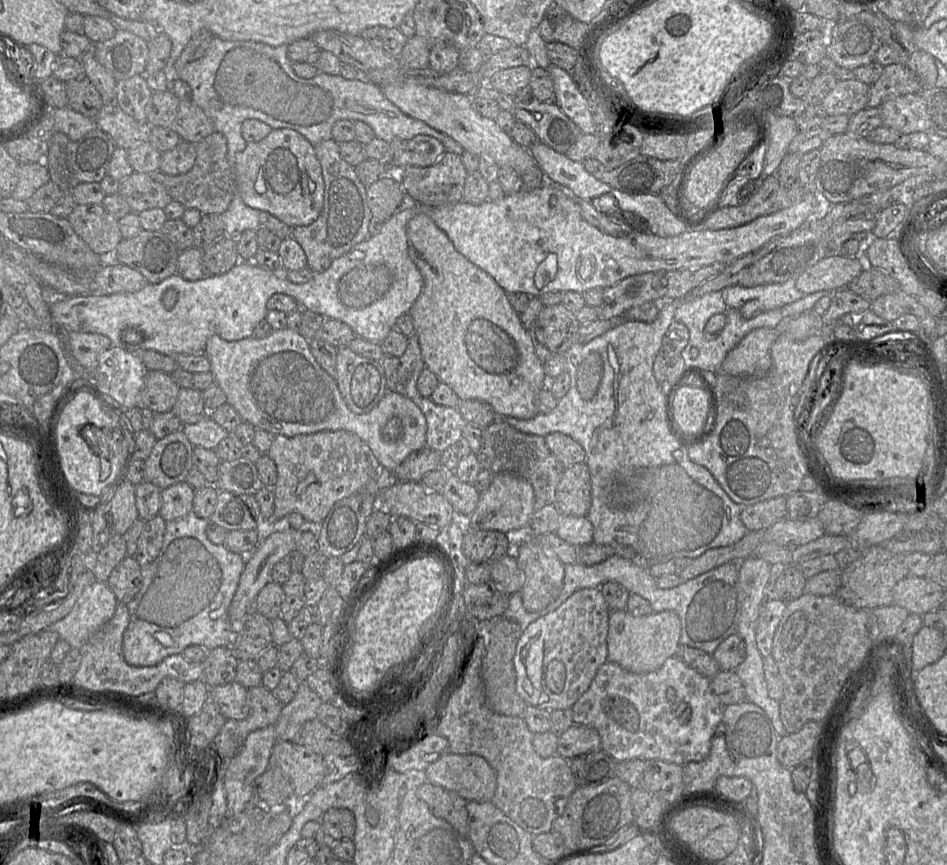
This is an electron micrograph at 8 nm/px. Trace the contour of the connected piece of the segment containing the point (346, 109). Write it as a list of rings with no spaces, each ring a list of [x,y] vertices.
[[[214,37],[205,55],[185,66],[178,74],[178,78],[191,87],[193,103],[212,121],[215,132],[225,136],[227,159],[234,173],[236,155],[247,145],[242,136],[242,125],[250,119],[260,120],[273,130],[293,129],[314,147],[333,138],[332,128],[337,121],[350,120],[368,124],[376,138],[390,144],[395,138],[408,141],[417,135],[428,135],[438,139],[447,152],[460,156],[464,152],[450,136],[403,113],[387,99],[380,86],[364,77],[348,80],[341,75],[323,72],[311,79],[298,77],[288,57],[288,46],[271,47],[260,42],[226,41]]]

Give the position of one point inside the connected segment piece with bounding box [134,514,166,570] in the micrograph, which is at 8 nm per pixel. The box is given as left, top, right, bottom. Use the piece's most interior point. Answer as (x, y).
(150, 541)

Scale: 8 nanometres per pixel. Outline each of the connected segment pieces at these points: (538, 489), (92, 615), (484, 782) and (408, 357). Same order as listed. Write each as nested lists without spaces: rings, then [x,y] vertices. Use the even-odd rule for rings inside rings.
[[[504,419],[497,420],[485,429],[485,439],[477,453],[483,469],[494,474],[512,474],[526,479],[534,489],[537,508],[554,505],[556,489],[565,467],[550,451],[545,438],[520,432]]]
[[[95,581],[83,589],[70,612],[62,619],[52,624],[49,629],[56,632],[60,639],[67,641],[72,648],[80,649],[101,626],[103,626],[113,617],[117,603],[118,601],[116,596],[110,589],[107,582]]]
[[[447,752],[425,770],[427,781],[455,792],[467,801],[491,801],[497,789],[497,774],[486,759],[475,754]]]
[[[414,334],[403,356],[388,356],[383,360],[390,390],[395,391],[413,401],[421,397],[418,390],[418,379],[426,369],[418,337]]]

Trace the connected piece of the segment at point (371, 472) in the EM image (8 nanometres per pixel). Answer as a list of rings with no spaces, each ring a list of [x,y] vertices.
[[[335,430],[335,431],[319,431],[310,434],[302,434],[294,437],[287,437],[284,435],[276,435],[275,440],[270,448],[270,450],[266,453],[268,456],[275,462],[277,467],[277,482],[274,486],[274,514],[273,520],[278,520],[280,518],[284,518],[293,512],[300,513],[304,519],[308,522],[309,527],[318,527],[321,523],[325,521],[329,513],[332,511],[334,506],[342,501],[343,499],[358,493],[360,491],[366,491],[373,496],[378,496],[378,507],[379,507],[379,462],[373,455],[369,446],[363,442],[356,434],[346,431],[346,430]]]

